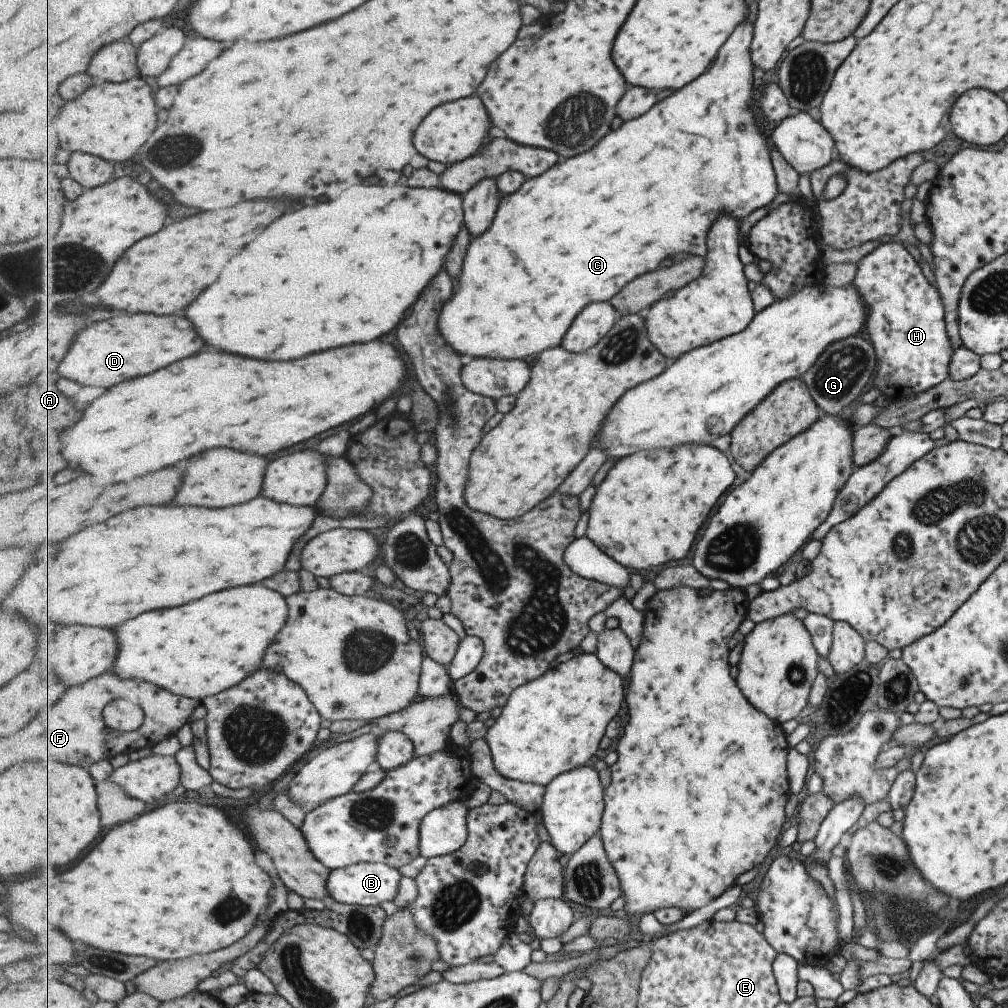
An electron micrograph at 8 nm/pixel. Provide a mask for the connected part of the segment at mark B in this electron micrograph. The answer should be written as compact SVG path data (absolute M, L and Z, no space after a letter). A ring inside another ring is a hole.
M358 863L343 869L333 869L328 879L329 900L345 905L379 906L393 901L399 890L401 872L384 863Z

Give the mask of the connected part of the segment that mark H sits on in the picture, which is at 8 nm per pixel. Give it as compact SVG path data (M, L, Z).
M900 242L882 243L856 262L852 286L857 295L860 295L864 310L867 312L864 327L876 357L877 370L873 372L870 388L876 388L891 402L903 401L933 389L933 386L948 379L948 365L954 350L945 329L945 314L940 296L927 282L920 266Z

